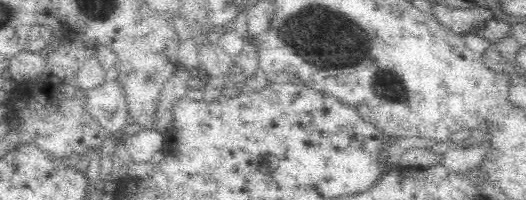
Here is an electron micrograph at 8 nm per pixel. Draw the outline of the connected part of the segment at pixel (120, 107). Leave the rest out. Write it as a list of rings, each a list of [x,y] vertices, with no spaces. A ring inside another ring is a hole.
[[[117,75],[88,91],[88,110],[110,132],[123,131],[131,120],[127,107],[126,89]]]

